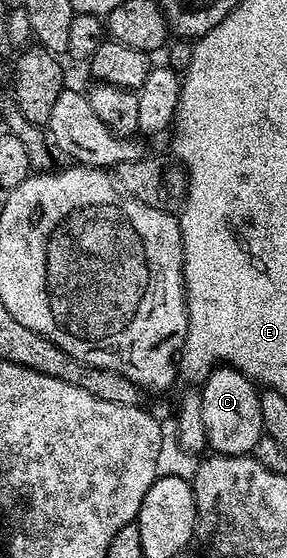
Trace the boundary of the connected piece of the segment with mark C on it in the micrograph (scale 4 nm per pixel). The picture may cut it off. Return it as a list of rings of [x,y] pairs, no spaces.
[[[228,365],[218,366],[200,388],[203,424],[208,446],[219,455],[249,455],[263,438],[258,384]]]

